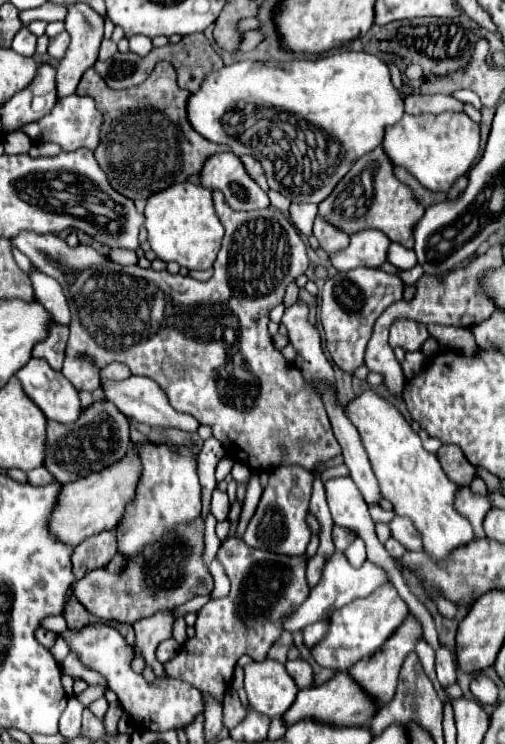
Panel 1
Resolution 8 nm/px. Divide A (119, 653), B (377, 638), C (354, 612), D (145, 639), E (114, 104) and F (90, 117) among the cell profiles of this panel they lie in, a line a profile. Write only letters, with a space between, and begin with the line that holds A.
A
B C
D
E
F

